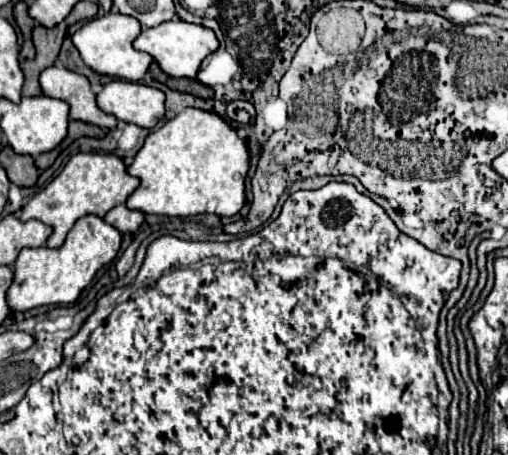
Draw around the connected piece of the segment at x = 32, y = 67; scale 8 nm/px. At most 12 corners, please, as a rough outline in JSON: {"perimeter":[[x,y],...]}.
{"perimeter":[[59,27],[33,29],[37,57],[23,63],[23,95],[41,95],[39,73],[59,55]]}

